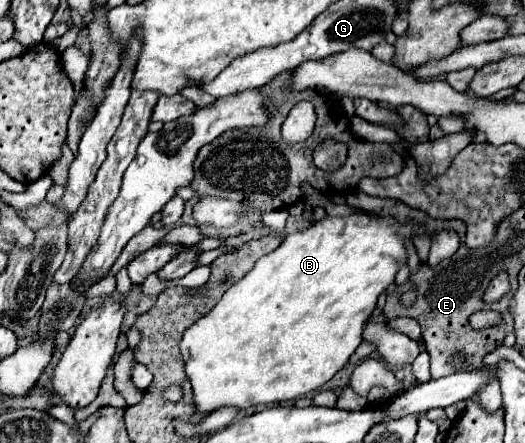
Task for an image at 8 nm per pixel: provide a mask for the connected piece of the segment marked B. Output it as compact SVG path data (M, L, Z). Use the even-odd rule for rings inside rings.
M365 211L345 217L325 215L311 227L287 235L273 253L261 257L205 317L185 331L181 355L193 385L195 407L211 413L221 407L247 409L251 405L281 403L303 397L327 383L347 365L363 341L363 329L377 307L379 295L395 283L397 271L407 263L405 241L423 235L427 235L427 227L415 219L401 223L391 215Z

